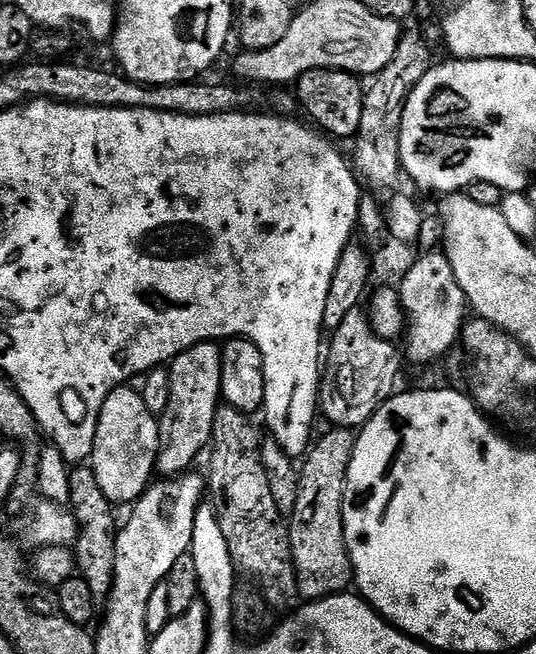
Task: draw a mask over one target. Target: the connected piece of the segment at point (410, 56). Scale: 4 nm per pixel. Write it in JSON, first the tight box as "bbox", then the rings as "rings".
{"bbox":[354,31,434,189],"rings":[[[405,31],[398,42],[398,50],[394,50],[394,58],[390,58],[390,66],[386,66],[371,77],[364,94],[362,122],[354,137],[356,143],[354,171],[361,181],[369,180],[380,188],[395,189],[397,187],[395,184],[402,180],[400,166],[402,114],[414,86],[422,82],[422,78],[433,64],[434,56],[429,52],[428,41],[423,35],[419,31]]]}

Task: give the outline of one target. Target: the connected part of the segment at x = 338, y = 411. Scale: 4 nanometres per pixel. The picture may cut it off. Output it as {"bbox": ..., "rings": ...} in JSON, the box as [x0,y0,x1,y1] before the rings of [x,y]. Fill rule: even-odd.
{"bbox":[318,307,402,430],"rings":[[[363,307],[350,310],[342,326],[331,333],[332,345],[326,348],[326,363],[322,368],[318,408],[338,428],[359,430],[397,391],[396,379],[400,376],[402,352],[391,340],[378,338],[374,334],[368,313]]]}

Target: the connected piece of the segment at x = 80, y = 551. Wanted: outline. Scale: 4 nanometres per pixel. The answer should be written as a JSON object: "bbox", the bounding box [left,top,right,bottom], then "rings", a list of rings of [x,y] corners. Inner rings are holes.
{"bbox":[67,466,118,601],"rings":[[[76,466],[70,471],[70,494],[68,495],[67,507],[76,520],[76,570],[79,579],[86,582],[88,592],[93,601],[107,601],[114,586],[114,562],[116,561],[116,533],[118,520],[114,506],[102,494],[102,486],[98,486],[98,478],[90,466]]]}

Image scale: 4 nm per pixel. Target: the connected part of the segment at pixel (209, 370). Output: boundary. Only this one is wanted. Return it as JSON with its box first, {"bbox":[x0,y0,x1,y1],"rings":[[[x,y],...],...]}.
{"bbox":[156,342,222,478],"rings":[[[205,342],[190,346],[179,352],[168,368],[170,378],[170,402],[158,417],[160,425],[160,453],[156,456],[156,467],[164,478],[179,476],[191,469],[200,456],[200,451],[209,447],[216,409],[221,407],[220,383],[222,382],[221,345]]]}

